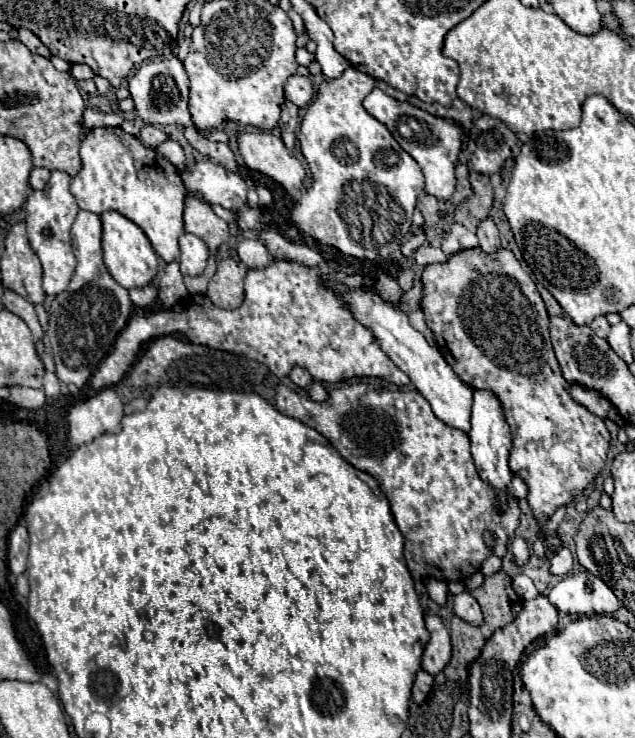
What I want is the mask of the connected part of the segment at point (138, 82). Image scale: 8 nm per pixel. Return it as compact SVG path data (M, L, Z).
M178 58L162 60L162 62L146 62L142 64L136 74L130 78L130 96L134 98L138 118L124 120L120 126L124 132L136 136L144 124L178 124L178 126L192 126L190 112L188 112L188 76L184 66Z

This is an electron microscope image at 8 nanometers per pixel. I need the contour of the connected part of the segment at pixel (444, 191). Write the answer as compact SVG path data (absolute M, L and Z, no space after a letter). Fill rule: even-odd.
M374 88L364 98L362 106L378 122L382 122L392 132L396 142L418 162L418 166L422 168L422 172L426 176L426 192L440 198L440 200L450 198L454 194L454 186L456 186L454 166L456 166L458 152L460 152L462 130L448 120L436 118L436 116L432 116L432 114L420 110L420 108L410 106L408 102L398 102L378 88Z

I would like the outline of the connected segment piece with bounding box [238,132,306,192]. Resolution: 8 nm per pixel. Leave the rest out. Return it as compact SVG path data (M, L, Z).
M272 132L238 134L238 148L248 168L274 178L288 192L304 186L304 166L290 154L280 136Z

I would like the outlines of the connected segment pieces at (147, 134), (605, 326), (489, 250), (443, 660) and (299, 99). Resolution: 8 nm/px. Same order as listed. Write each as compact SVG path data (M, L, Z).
M146 126L146 128L142 128L142 132L140 132L136 138L138 138L142 144L146 144L148 148L156 148L160 142L168 140L168 136L166 136L162 130L154 128L154 126Z
M604 316L594 318L592 324L590 324L590 328L592 328L592 330L596 332L596 336L600 336L600 338L606 338L608 332L610 332L610 324L608 324L608 320L606 320Z
M492 218L484 220L484 222L478 226L476 236L478 236L478 240L480 240L480 248L482 248L482 252L486 252L486 254L494 254L494 252L500 250L498 228L496 228L496 224L492 222Z
M428 614L426 616L426 628L430 632L430 642L428 642L424 656L422 656L422 670L436 676L450 662L450 656L452 656L450 634L448 634L444 622L440 620L440 616Z
M294 74L294 76L288 78L284 92L286 92L286 98L290 102L294 102L298 108L302 108L302 106L306 106L312 100L314 84L312 84L312 80L308 76Z

